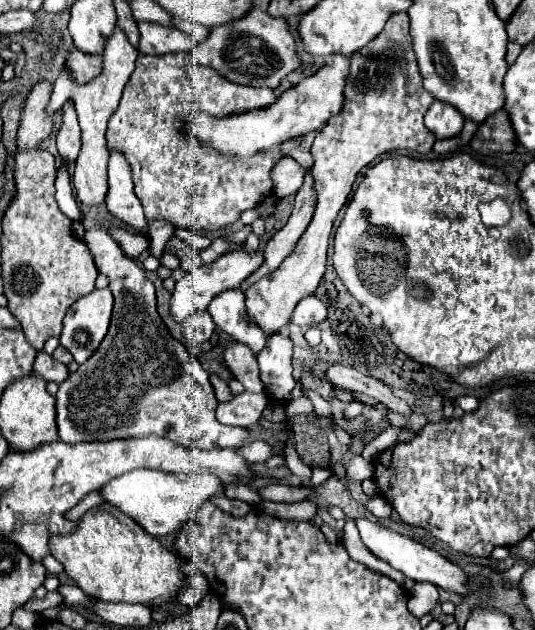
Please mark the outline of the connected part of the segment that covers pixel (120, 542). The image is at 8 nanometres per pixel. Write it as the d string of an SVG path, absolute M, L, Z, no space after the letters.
M108 503L100 507L104 509L86 511L72 533L52 537L48 543L52 545L52 555L64 565L74 583L90 597L112 603L126 601L156 607L162 599L176 597L186 577L176 555L116 507Z

